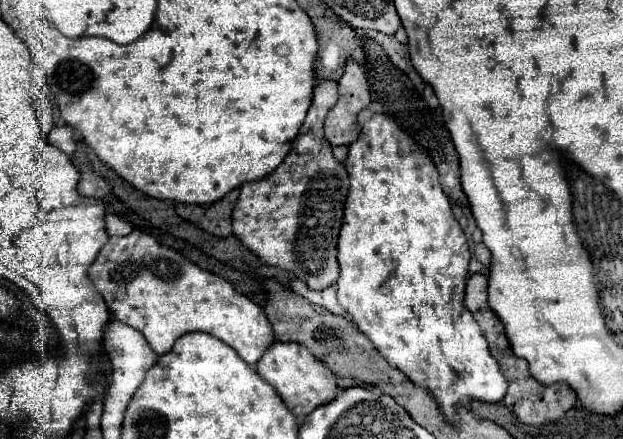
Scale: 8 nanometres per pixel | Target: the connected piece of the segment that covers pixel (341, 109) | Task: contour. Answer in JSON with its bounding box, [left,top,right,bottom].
[324,59,370,145]

